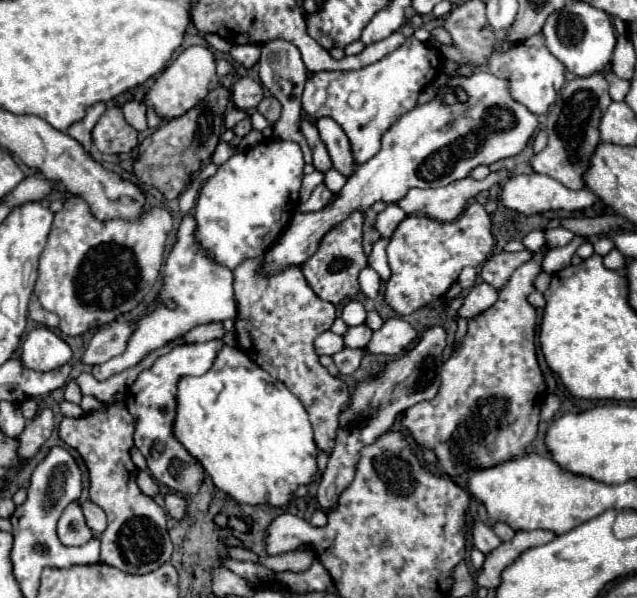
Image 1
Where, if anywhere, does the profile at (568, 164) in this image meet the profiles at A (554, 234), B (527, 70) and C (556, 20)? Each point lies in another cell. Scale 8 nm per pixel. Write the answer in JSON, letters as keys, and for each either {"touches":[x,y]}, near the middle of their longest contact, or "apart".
{"A":"apart","B":{"touches":[556,96]},"C":{"touches":[588,74]}}

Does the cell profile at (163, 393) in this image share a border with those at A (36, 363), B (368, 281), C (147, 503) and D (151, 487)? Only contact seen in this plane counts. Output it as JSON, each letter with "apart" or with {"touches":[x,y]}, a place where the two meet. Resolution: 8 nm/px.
{"A":"apart","B":"apart","C":{"touches":[135,423]},"D":{"touches":[153,478]}}

